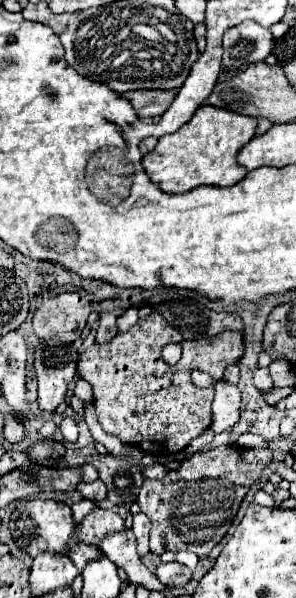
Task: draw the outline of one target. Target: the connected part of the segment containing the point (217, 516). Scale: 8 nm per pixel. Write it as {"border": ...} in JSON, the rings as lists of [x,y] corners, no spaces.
{"border":[[[218,446],[208,452],[198,452],[198,456],[192,456],[178,470],[170,470],[162,480],[146,480],[144,506],[140,510],[152,520],[150,552],[160,556],[162,552],[188,550],[198,556],[208,556],[224,538],[244,494],[260,478],[262,468],[270,460],[272,452],[268,448]]]}

